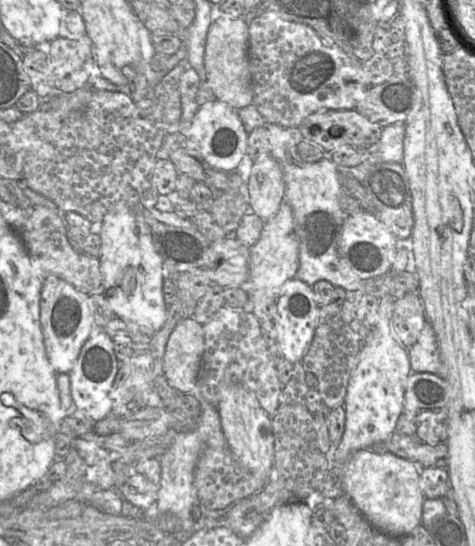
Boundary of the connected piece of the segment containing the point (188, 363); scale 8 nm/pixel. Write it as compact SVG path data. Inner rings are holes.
M193 317L181 320L171 332L163 356L163 374L182 394L196 391L204 354L203 325Z

